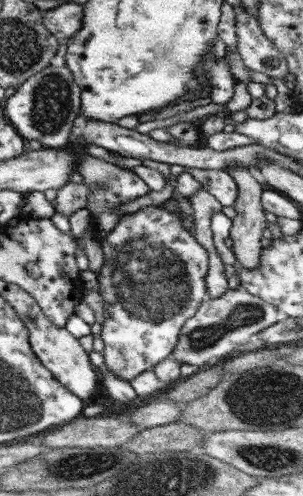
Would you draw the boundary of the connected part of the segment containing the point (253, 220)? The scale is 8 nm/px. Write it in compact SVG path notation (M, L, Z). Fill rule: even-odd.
M225 167L224 171L231 176L237 187L236 199L232 204L237 214L232 218L232 223L228 230L228 237L232 240L232 247L230 249L235 255L237 262L239 262L243 268L253 270L259 264L259 257L262 249L259 240L262 237L261 231L265 228L266 222L265 217L263 217L263 208L260 203L260 194L264 191L263 188L261 188L262 182L256 177L255 173L243 167Z

